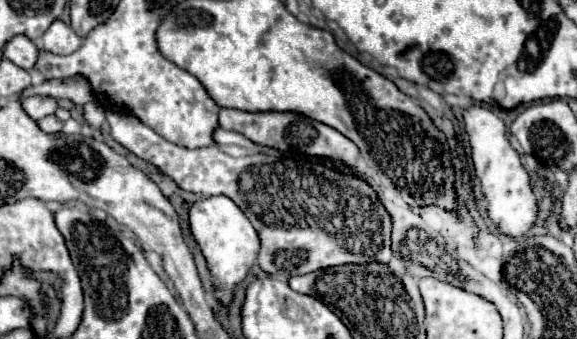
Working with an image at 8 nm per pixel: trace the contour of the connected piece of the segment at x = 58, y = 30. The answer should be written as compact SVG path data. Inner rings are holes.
M60 19L54 21L42 35L42 49L54 55L70 55L80 49L80 45L82 39L78 39L78 35L74 35L74 31Z

